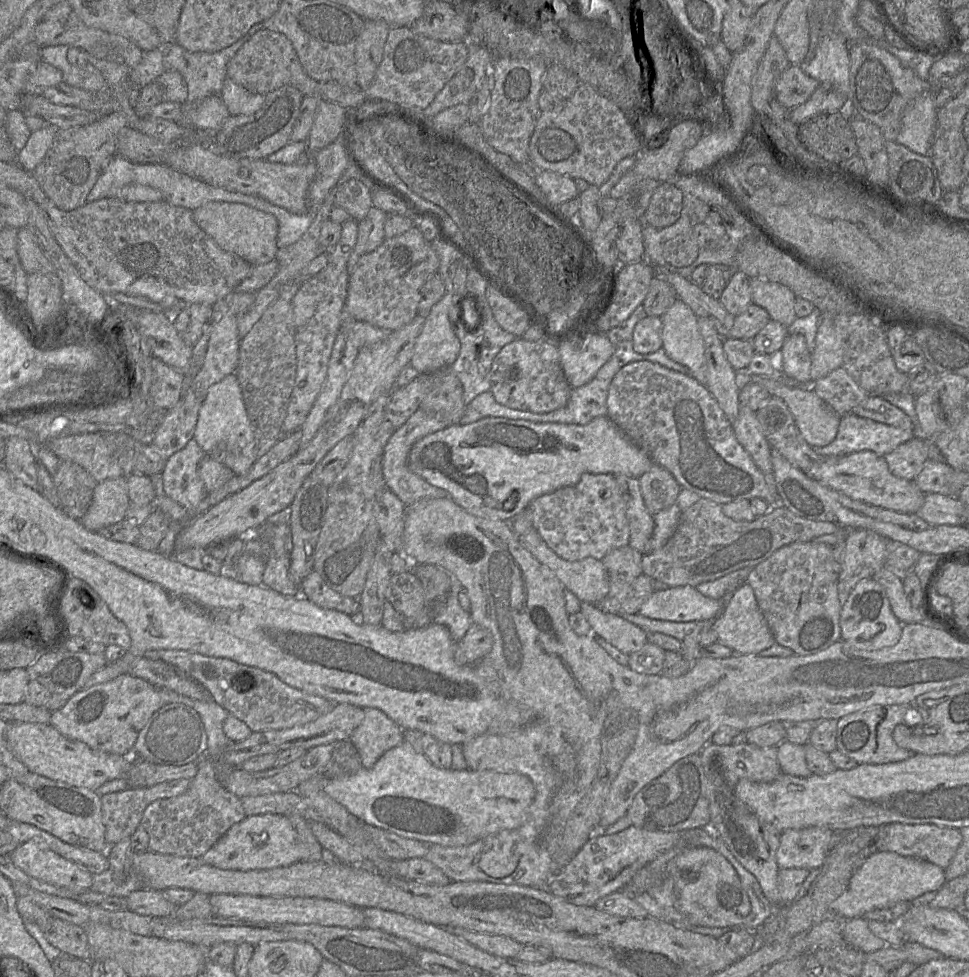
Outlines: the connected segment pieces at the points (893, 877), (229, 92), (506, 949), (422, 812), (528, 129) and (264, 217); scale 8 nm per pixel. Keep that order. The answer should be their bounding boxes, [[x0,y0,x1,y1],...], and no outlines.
[[830,851,946,920],[220,78,265,116],[449,927,523,959],[324,740,535,847],[479,55,549,163],[193,201,278,267]]

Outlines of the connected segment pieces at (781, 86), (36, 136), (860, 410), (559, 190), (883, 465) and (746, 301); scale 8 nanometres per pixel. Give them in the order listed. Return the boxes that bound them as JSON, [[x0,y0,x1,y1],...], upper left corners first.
[[775,65,819,110],[16,124,58,172],[852,395,914,430],[535,171,580,207],[804,450,926,514],[718,269,752,314]]

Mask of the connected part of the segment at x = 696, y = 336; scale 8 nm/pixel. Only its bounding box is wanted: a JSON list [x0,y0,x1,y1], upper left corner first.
[661,299,706,386]

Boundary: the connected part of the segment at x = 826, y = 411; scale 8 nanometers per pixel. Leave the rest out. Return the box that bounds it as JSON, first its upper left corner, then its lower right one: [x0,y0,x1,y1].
[738,371,841,447]

